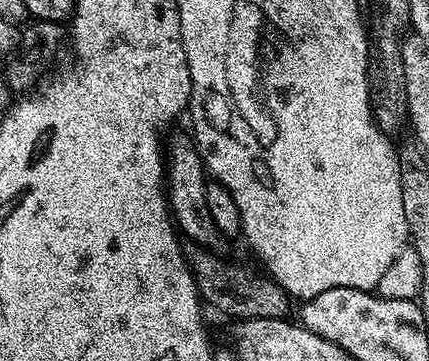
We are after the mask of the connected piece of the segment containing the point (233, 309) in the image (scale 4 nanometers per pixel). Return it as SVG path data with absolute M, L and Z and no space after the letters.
M195 250L195 253L190 253L189 263L204 305L212 304L217 311L224 312L227 316L235 316L236 321L257 318L282 320L288 315L289 297L282 286L275 283L270 276L266 274L258 276L255 272L246 272L241 265L230 264L211 250Z

